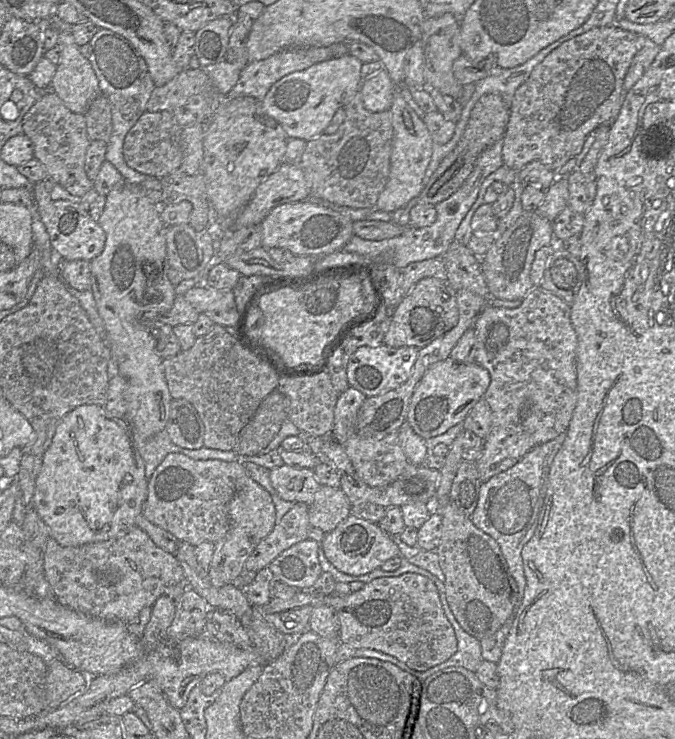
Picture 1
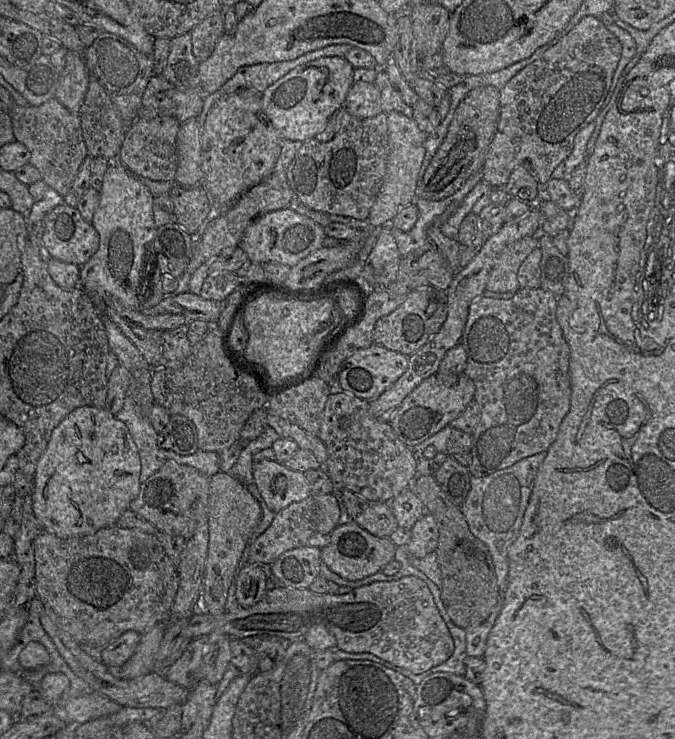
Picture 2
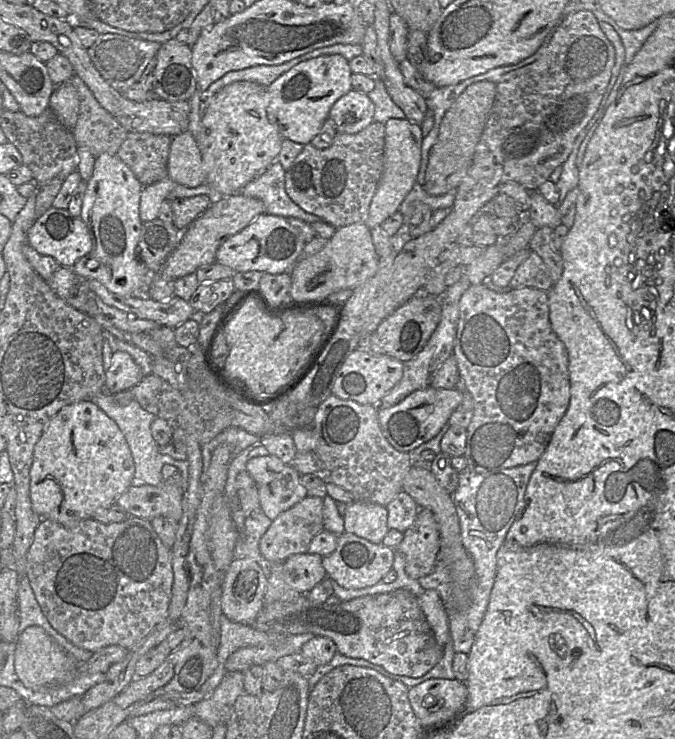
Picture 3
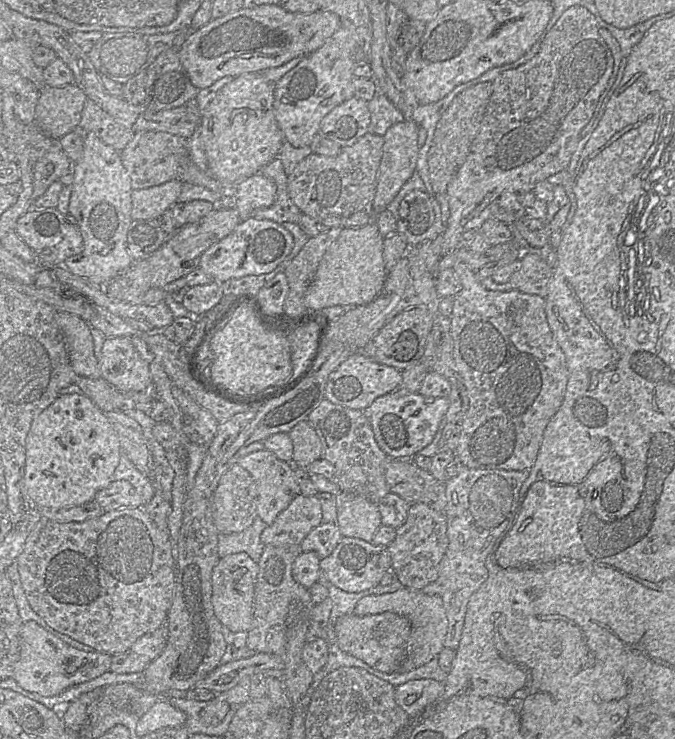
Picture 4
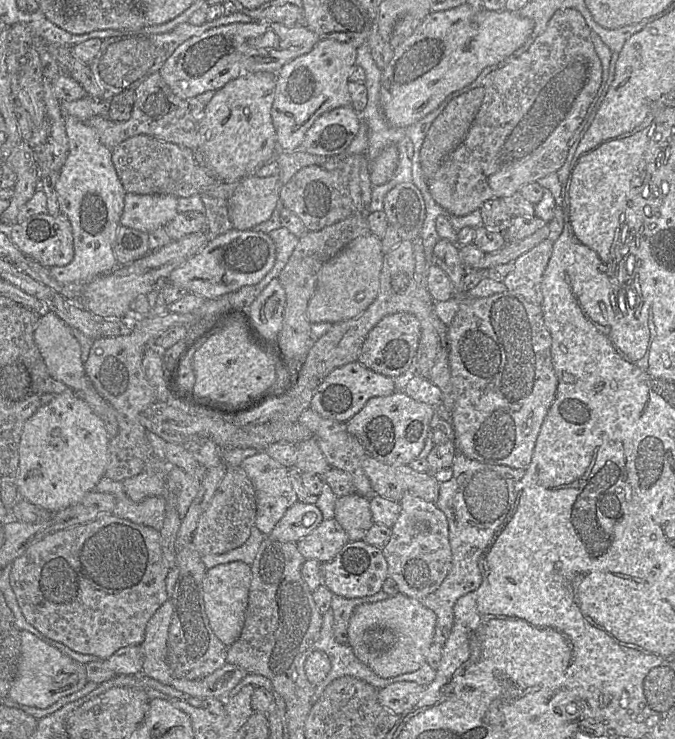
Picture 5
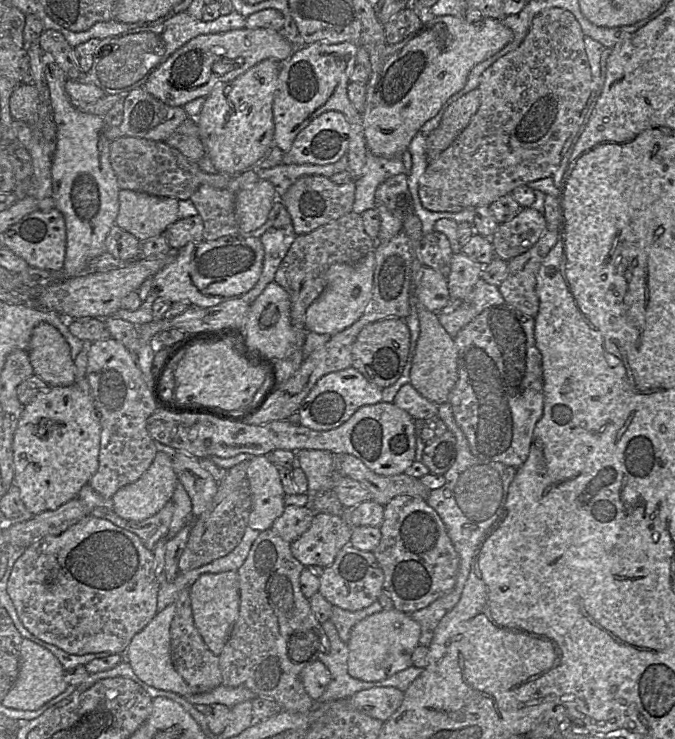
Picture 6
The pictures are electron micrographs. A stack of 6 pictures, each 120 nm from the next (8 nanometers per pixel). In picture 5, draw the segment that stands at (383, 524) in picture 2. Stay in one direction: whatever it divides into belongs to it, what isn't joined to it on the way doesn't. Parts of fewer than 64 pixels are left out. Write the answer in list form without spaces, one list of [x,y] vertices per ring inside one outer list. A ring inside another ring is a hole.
[[[355,493],[337,498],[335,519],[346,532],[349,541],[363,540],[374,525],[370,498]]]

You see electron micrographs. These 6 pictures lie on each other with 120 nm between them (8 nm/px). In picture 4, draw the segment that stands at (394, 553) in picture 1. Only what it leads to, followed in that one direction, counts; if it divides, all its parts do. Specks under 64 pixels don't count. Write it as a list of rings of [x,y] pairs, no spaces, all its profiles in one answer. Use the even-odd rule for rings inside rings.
[[[342,537],[332,554],[320,560],[320,567],[329,582],[345,592],[357,593],[380,584],[384,574],[391,568],[387,546],[377,546],[359,538]]]

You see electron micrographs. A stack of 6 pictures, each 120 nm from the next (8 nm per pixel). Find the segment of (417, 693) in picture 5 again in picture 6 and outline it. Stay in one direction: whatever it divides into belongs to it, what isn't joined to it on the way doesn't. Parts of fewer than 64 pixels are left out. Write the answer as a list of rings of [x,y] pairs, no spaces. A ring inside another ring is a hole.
[[[375,687],[357,692],[349,700],[358,711],[385,722],[399,708],[403,698],[404,692],[397,688]]]

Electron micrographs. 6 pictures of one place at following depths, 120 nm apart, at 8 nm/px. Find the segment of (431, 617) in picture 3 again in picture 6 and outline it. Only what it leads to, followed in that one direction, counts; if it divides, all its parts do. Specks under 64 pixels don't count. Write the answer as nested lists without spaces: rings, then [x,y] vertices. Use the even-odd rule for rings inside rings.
[[[395,608],[362,619],[352,628],[347,642],[349,675],[364,682],[376,682],[407,669],[412,666],[411,656],[419,645],[420,633],[419,623]]]

